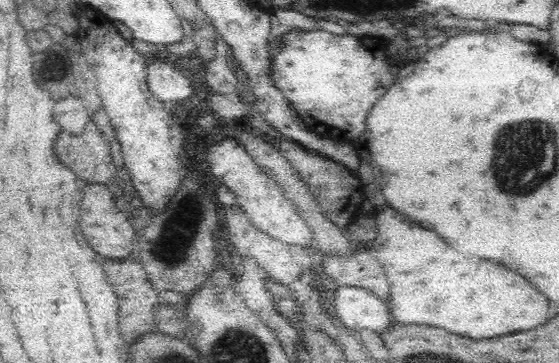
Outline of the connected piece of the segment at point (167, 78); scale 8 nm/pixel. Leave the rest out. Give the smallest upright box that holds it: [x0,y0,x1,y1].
[147,60,192,102]

